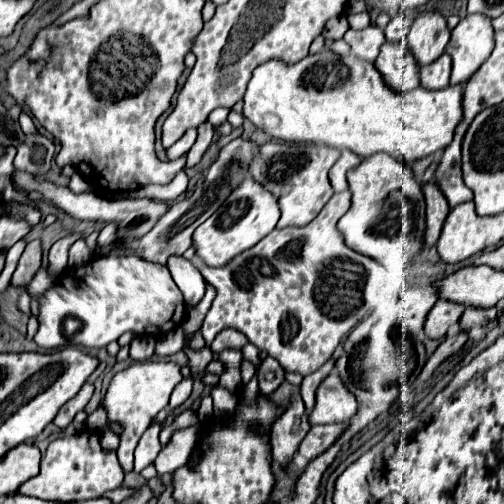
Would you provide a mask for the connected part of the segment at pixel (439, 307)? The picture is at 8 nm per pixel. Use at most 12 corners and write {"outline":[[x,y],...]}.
{"outline":[[439,299],[426,317],[424,334],[442,338],[460,320],[463,305]]}

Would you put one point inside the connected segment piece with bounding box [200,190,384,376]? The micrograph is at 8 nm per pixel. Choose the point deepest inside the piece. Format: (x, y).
(296, 294)

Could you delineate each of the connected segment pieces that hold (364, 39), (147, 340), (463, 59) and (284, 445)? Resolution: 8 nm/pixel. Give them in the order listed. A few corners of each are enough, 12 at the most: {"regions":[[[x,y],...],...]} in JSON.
{"regions":[[[378,26],[348,30],[344,42],[350,52],[374,62],[386,42]],[[136,336],[130,358],[148,360],[154,354],[154,336]],[[470,14],[452,30],[450,84],[466,84],[492,54],[488,16]],[[300,394],[270,428],[272,460],[286,466],[310,424]]]}

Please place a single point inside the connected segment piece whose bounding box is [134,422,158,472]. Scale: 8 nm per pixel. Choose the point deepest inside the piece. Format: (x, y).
(144, 455)

